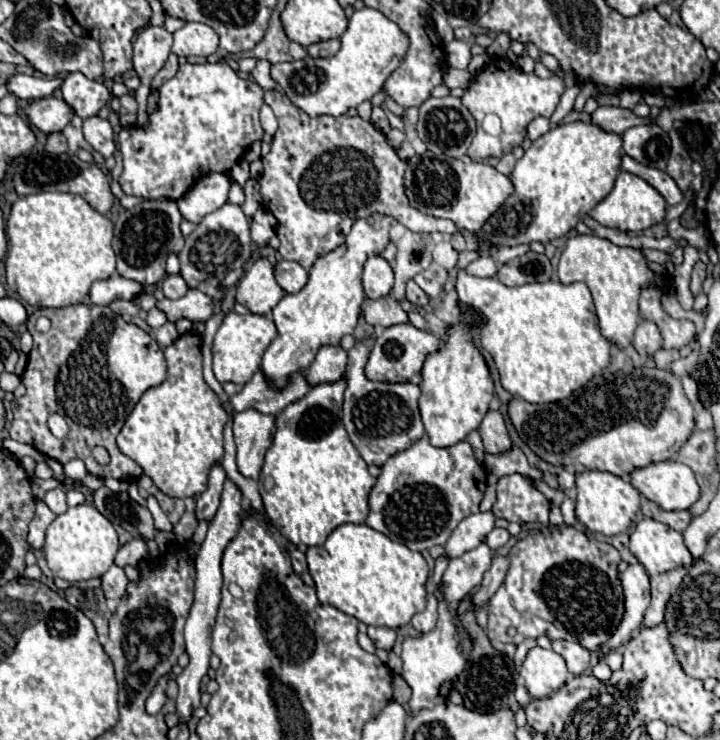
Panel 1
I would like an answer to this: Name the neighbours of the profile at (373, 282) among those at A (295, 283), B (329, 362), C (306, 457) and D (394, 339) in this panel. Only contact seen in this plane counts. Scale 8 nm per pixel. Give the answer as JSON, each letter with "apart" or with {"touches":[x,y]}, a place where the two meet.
{"A":"apart","B":"apart","C":"apart","D":"apart"}

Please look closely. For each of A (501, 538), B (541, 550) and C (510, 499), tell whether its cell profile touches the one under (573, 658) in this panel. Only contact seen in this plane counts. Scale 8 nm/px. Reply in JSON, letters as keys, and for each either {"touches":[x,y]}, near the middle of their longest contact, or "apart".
{"A":"apart","B":{"touches":[573,641]},"C":"apart"}

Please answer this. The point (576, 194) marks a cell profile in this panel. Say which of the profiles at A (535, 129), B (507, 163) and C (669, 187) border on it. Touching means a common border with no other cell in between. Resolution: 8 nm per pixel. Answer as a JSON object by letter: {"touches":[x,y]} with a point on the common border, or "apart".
{"A":{"touches":[543,134]},"B":{"touches":[515,163]},"C":{"touches":[621,161]}}

